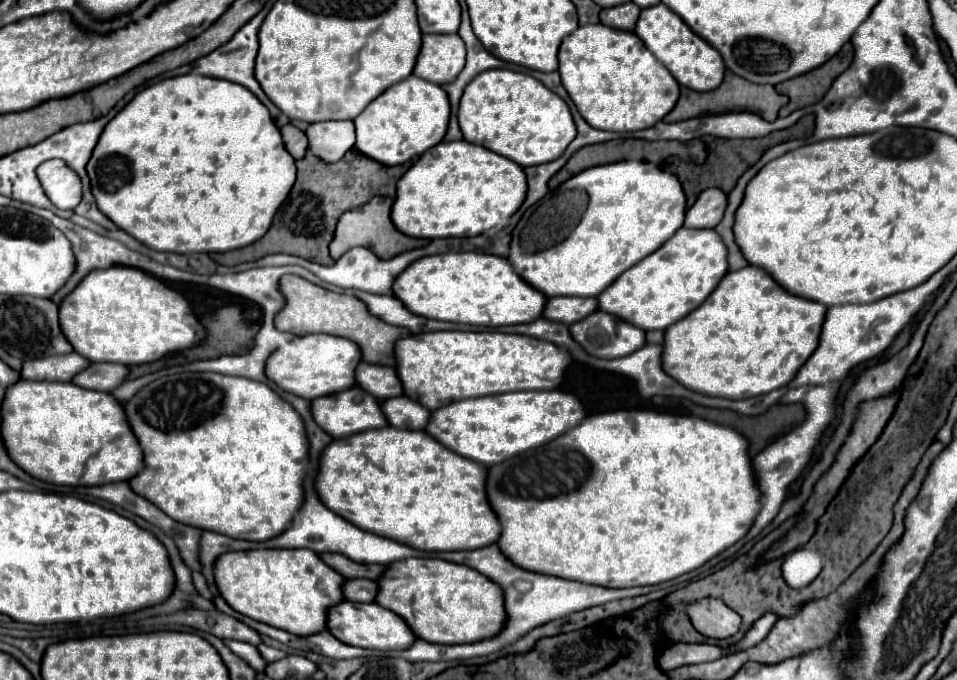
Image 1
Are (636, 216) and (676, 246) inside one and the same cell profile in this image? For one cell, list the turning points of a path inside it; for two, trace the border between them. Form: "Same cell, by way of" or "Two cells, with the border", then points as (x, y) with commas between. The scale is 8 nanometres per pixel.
Two cells, with the border (603, 291), (618, 276), (632, 268), (634, 264), (644, 260), (652, 252), (656, 252), (658, 248), (661, 248), (683, 227)

